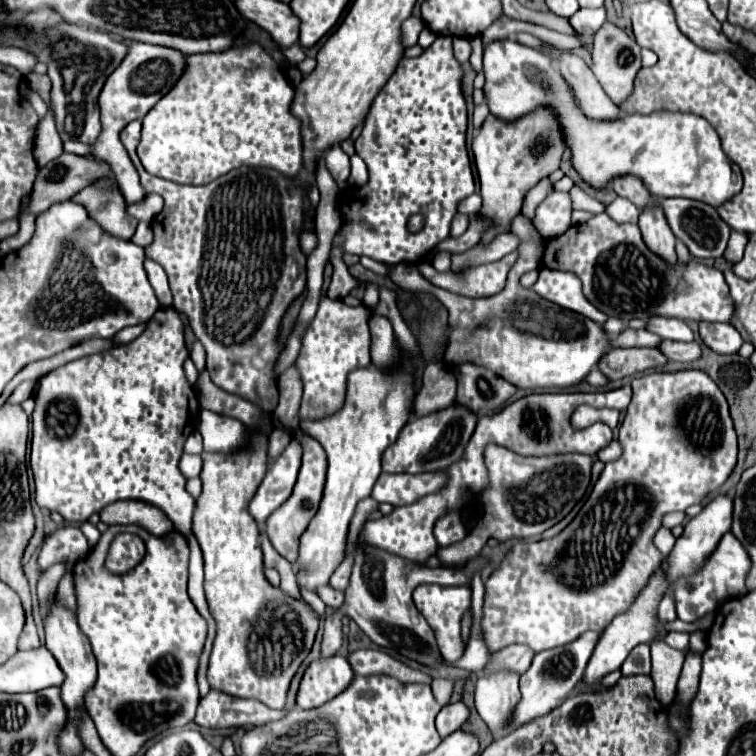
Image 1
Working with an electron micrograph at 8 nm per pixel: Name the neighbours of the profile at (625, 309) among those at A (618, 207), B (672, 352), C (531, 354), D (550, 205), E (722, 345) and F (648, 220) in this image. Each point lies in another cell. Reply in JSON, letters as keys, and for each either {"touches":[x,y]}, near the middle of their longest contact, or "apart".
{"A":{"touches":[618,222]},"B":"apart","C":{"touches":[539,251]},"D":{"touches":[560,234]},"E":{"touches":[715,321]},"F":{"touches":[650,250]}}

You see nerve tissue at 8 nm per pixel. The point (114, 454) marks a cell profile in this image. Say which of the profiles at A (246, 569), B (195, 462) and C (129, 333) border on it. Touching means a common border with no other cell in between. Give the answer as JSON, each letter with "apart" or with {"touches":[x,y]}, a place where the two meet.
{"A":{"touches":[192,514]},"B":{"touches":[179,468]},"C":{"touches":[134,338]}}

